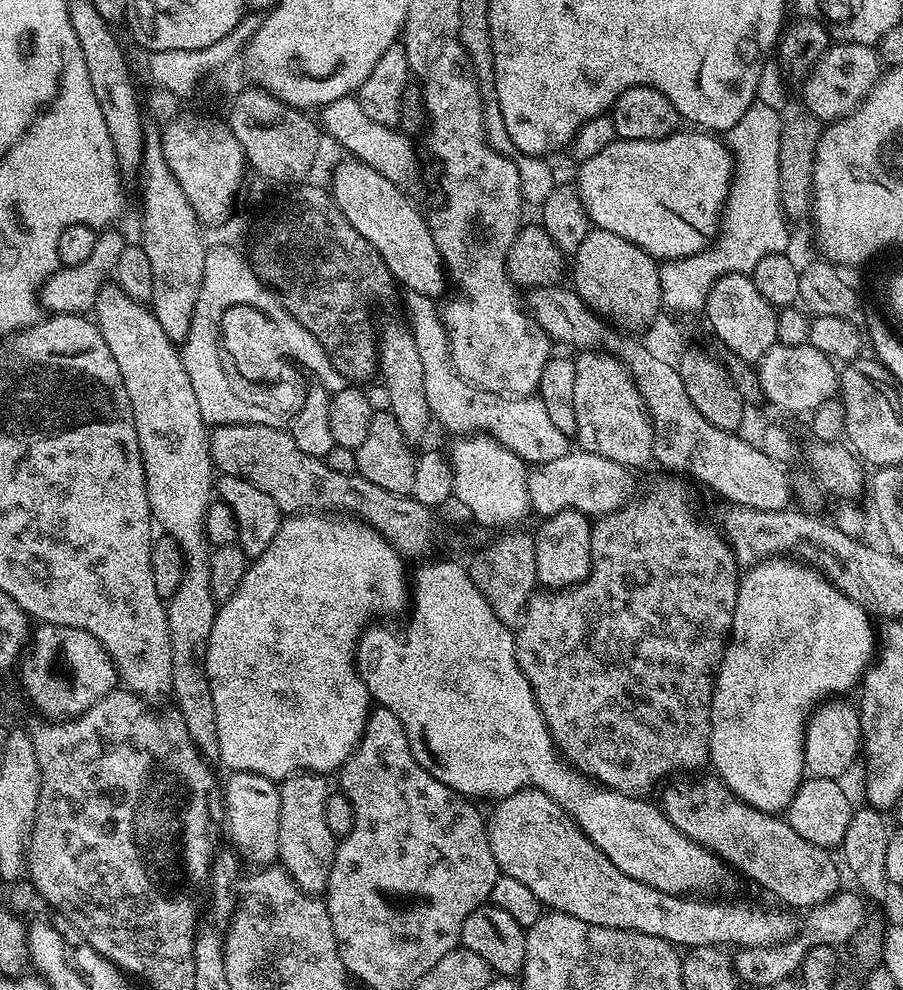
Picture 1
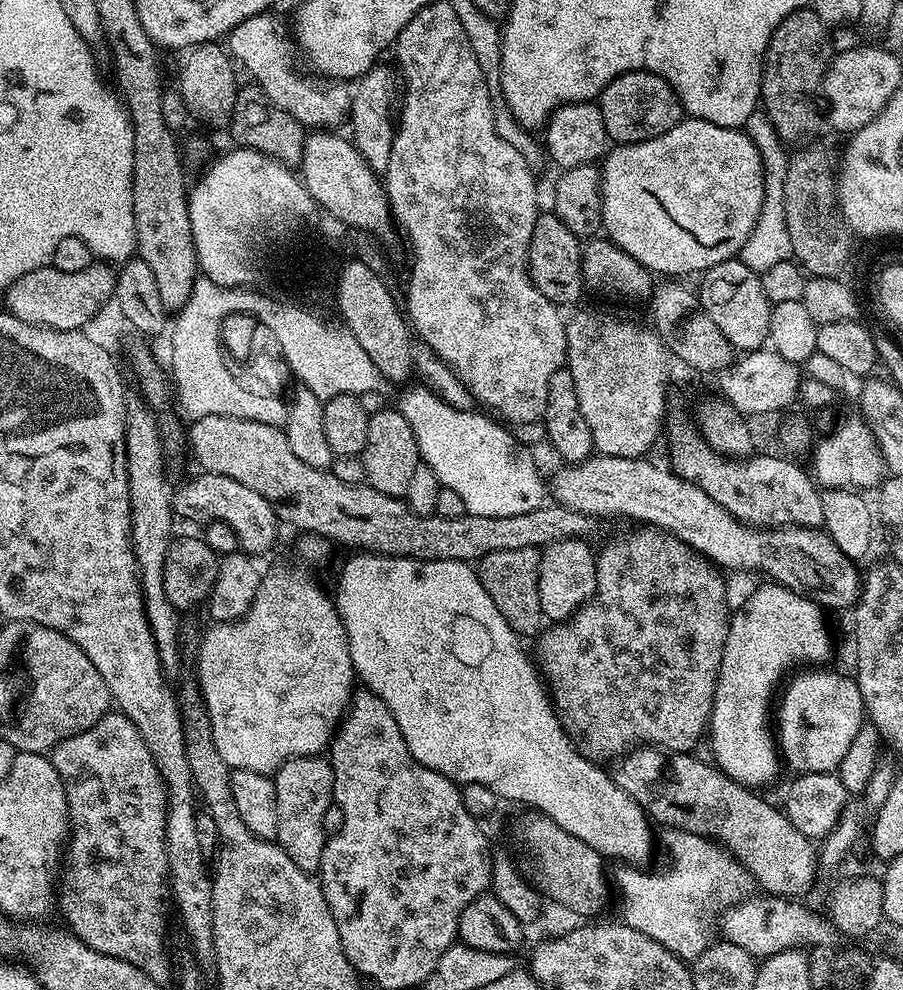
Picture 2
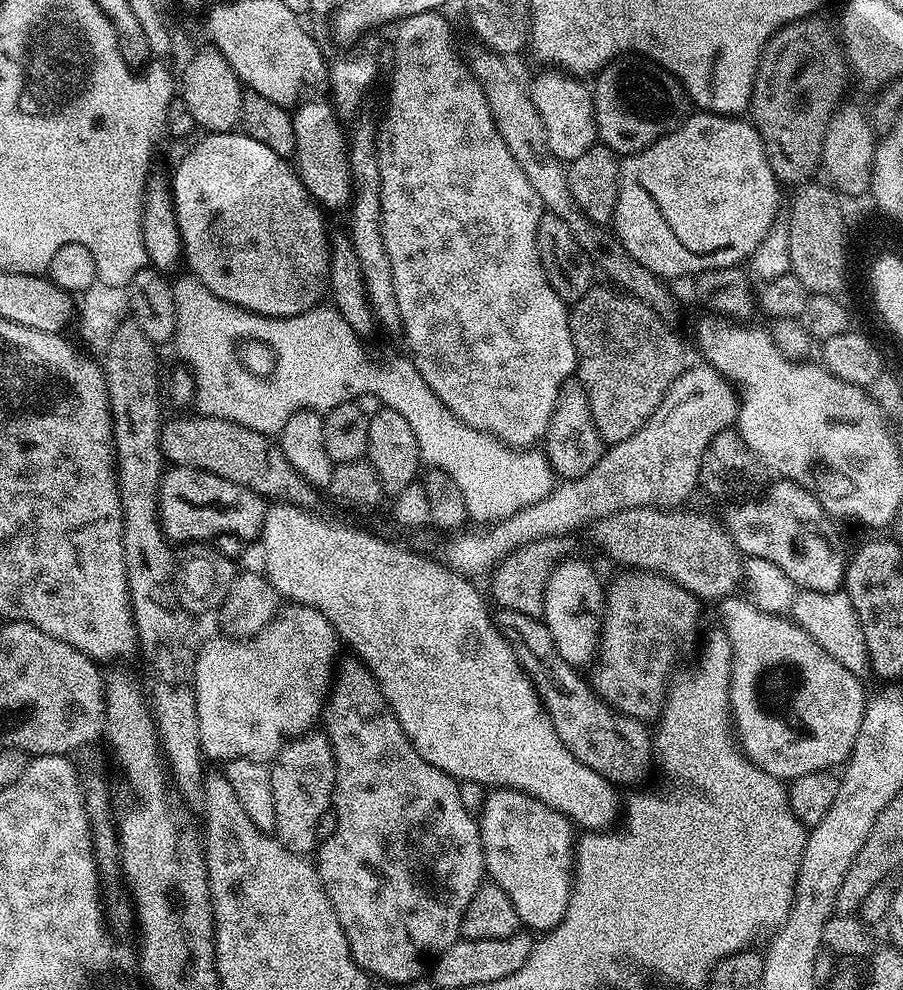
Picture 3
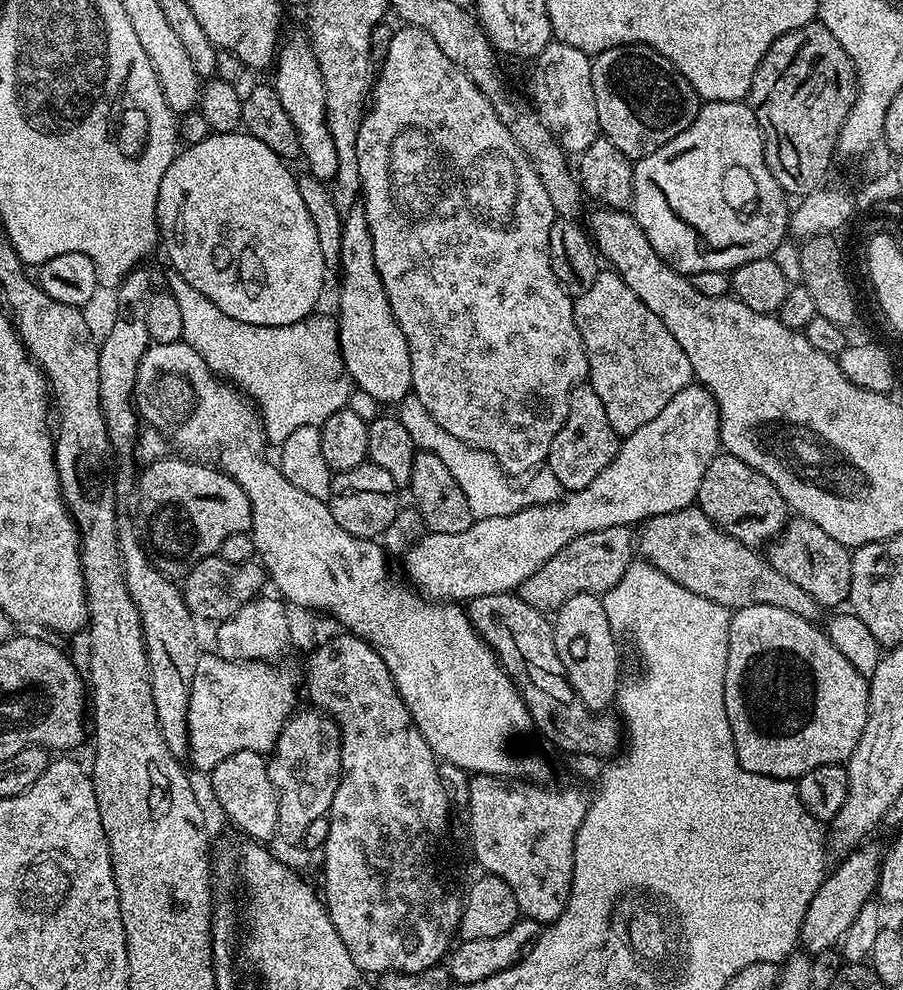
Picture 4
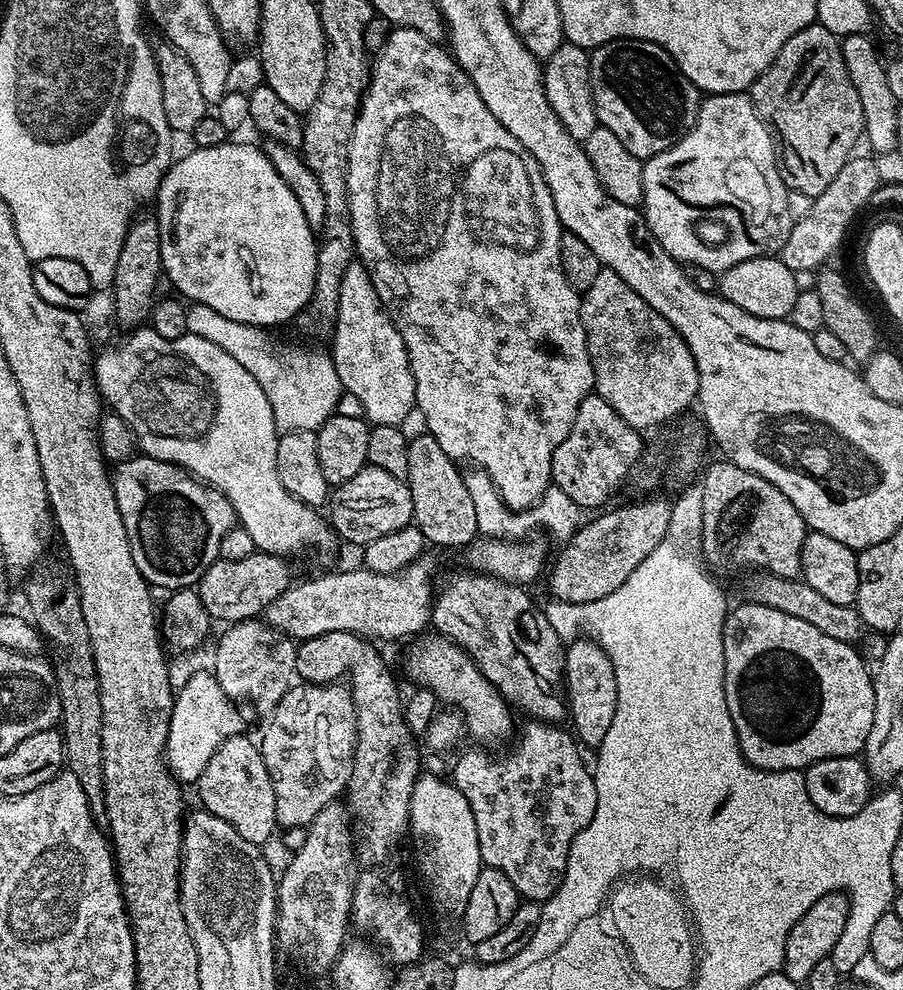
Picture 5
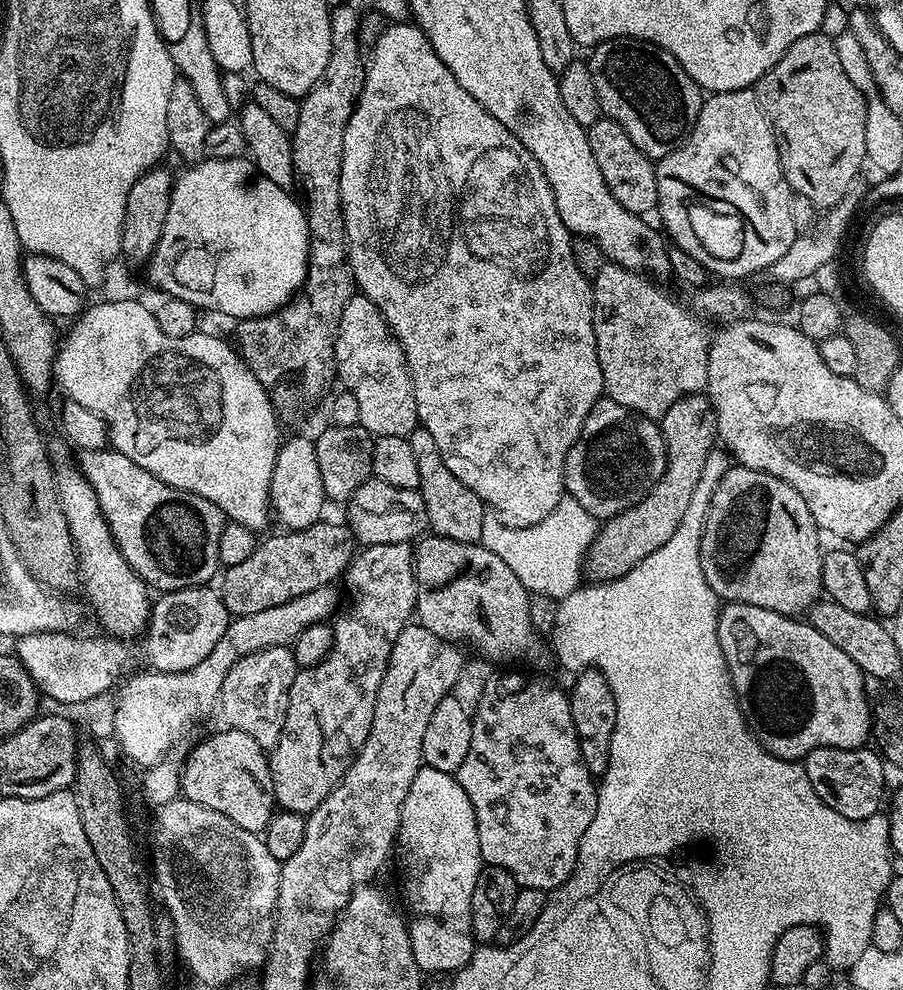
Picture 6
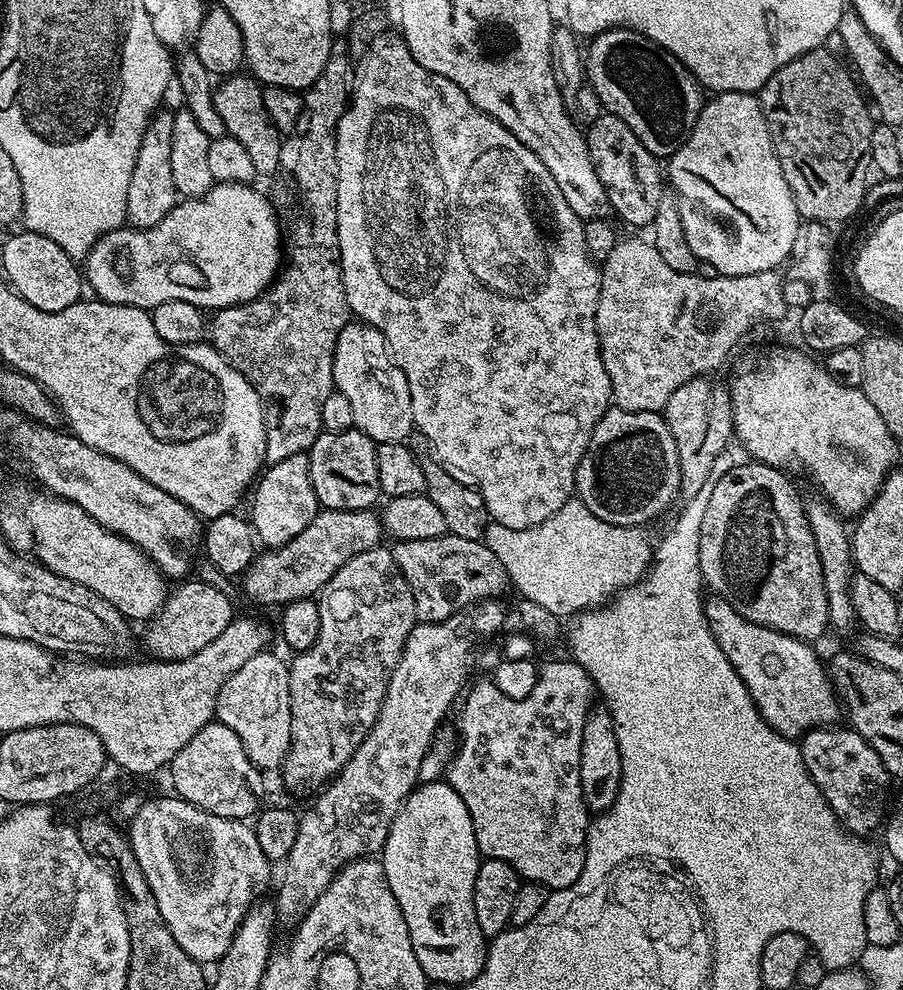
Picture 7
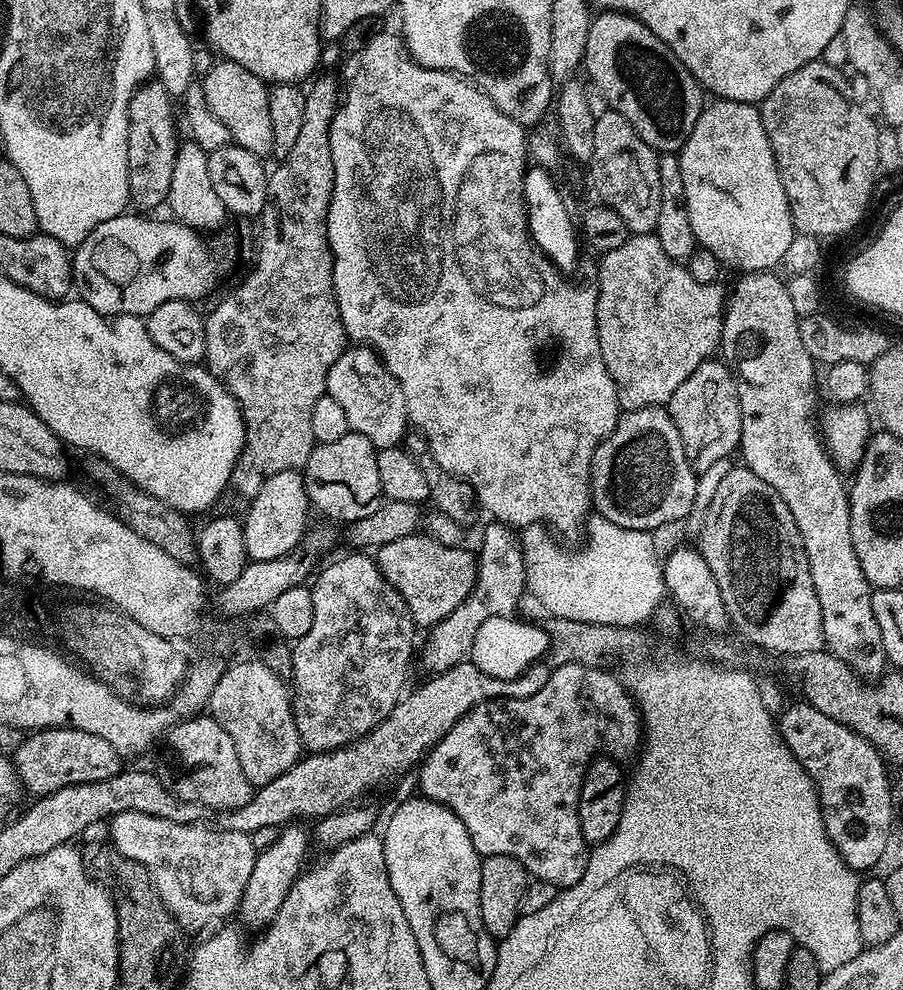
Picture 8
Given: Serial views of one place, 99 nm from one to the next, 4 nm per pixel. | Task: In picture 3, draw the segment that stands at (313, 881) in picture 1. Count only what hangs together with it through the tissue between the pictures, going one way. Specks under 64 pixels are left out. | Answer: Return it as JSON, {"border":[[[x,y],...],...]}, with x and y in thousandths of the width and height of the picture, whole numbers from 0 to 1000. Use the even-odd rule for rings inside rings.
{"border":[[[342,737],[336,743],[311,751],[309,760],[300,769],[299,779],[299,794],[303,798],[303,843],[312,855],[317,855],[317,859],[340,866],[352,857],[352,826],[357,826],[357,822],[361,822],[368,814],[368,799],[372,789],[370,758],[358,738]]]}

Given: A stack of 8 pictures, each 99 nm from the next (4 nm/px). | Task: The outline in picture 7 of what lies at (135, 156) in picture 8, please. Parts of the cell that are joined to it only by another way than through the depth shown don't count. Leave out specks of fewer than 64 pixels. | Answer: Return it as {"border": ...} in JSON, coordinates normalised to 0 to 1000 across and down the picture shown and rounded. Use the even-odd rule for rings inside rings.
{"border":[[[177,111],[165,121],[157,135],[157,147],[148,164],[148,176],[144,176],[144,188],[140,188],[141,225],[148,230],[169,230],[188,216],[197,204],[193,179],[188,168],[188,143],[193,140],[193,116],[189,112]]]}

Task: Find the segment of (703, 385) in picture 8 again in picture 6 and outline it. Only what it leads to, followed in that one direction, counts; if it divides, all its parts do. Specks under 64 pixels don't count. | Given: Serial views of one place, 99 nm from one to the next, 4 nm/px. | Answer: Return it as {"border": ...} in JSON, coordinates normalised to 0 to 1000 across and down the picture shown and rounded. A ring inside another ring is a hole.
{"border":[[[780,398],[756,400],[751,402],[751,406],[746,406],[746,410],[742,410],[742,414],[738,414],[735,420],[730,421],[729,427],[740,460],[740,474],[735,476],[734,483],[719,495],[713,504],[707,506],[702,511],[689,515],[689,519],[678,521],[663,530],[658,547],[651,553],[651,559],[647,561],[646,581],[652,587],[683,586],[689,584],[689,580],[702,576],[702,572],[707,572],[707,568],[711,568],[711,564],[724,560],[724,556],[729,556],[729,552],[734,552],[746,540],[746,535],[751,535],[751,527],[755,527],[760,514],[764,511],[764,503],[769,503],[773,483],[777,483],[777,471],[782,471],[782,459],[786,459],[786,455],[795,444],[793,419],[788,408]]]}

